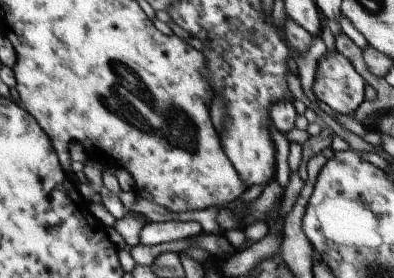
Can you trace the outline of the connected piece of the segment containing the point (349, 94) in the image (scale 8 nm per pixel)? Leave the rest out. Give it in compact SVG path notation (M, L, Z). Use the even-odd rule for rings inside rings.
M330 51L320 59L313 91L338 114L349 115L365 101L366 84L344 55Z

